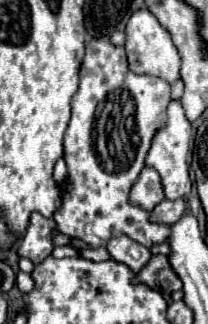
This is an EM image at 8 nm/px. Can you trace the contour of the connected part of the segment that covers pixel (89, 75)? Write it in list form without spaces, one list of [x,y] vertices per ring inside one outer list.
[[[101,36],[101,38],[95,38],[87,44],[87,50],[85,50],[85,58],[83,58],[83,64],[81,64],[81,82],[79,82],[79,90],[77,94],[73,96],[73,102],[71,102],[71,120],[69,120],[69,126],[67,126],[67,132],[65,132],[65,162],[67,162],[67,168],[69,168],[69,178],[67,178],[67,184],[63,186],[63,206],[55,212],[55,222],[57,222],[57,230],[61,234],[67,234],[71,238],[79,238],[83,240],[85,244],[89,244],[91,248],[99,248],[99,246],[105,246],[109,242],[109,238],[113,236],[129,236],[129,238],[135,238],[137,242],[141,242],[143,246],[151,248],[153,244],[161,244],[167,240],[169,236],[169,226],[159,226],[159,224],[153,224],[153,222],[147,222],[147,214],[145,210],[137,208],[137,206],[131,206],[129,204],[129,190],[131,186],[135,184],[135,180],[139,178],[139,172],[145,168],[145,156],[147,156],[147,150],[151,148],[151,138],[155,134],[155,130],[159,126],[163,126],[163,122],[167,120],[167,102],[171,102],[171,86],[167,80],[163,78],[155,78],[155,76],[139,76],[139,74],[133,74],[129,68],[127,68],[127,56],[125,56],[125,50],[121,46],[113,46],[109,42],[107,36]]]

